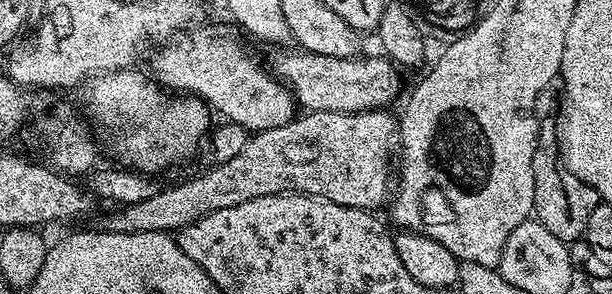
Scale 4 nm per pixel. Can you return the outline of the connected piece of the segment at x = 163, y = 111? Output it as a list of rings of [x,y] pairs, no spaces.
[[[137,68],[117,69],[115,73],[103,73],[89,82],[86,93],[86,113],[89,124],[96,132],[97,140],[115,157],[119,166],[143,175],[162,175],[169,165],[186,161],[203,144],[210,133],[212,110],[201,97],[193,95],[171,95],[157,81],[145,72],[137,73]]]

